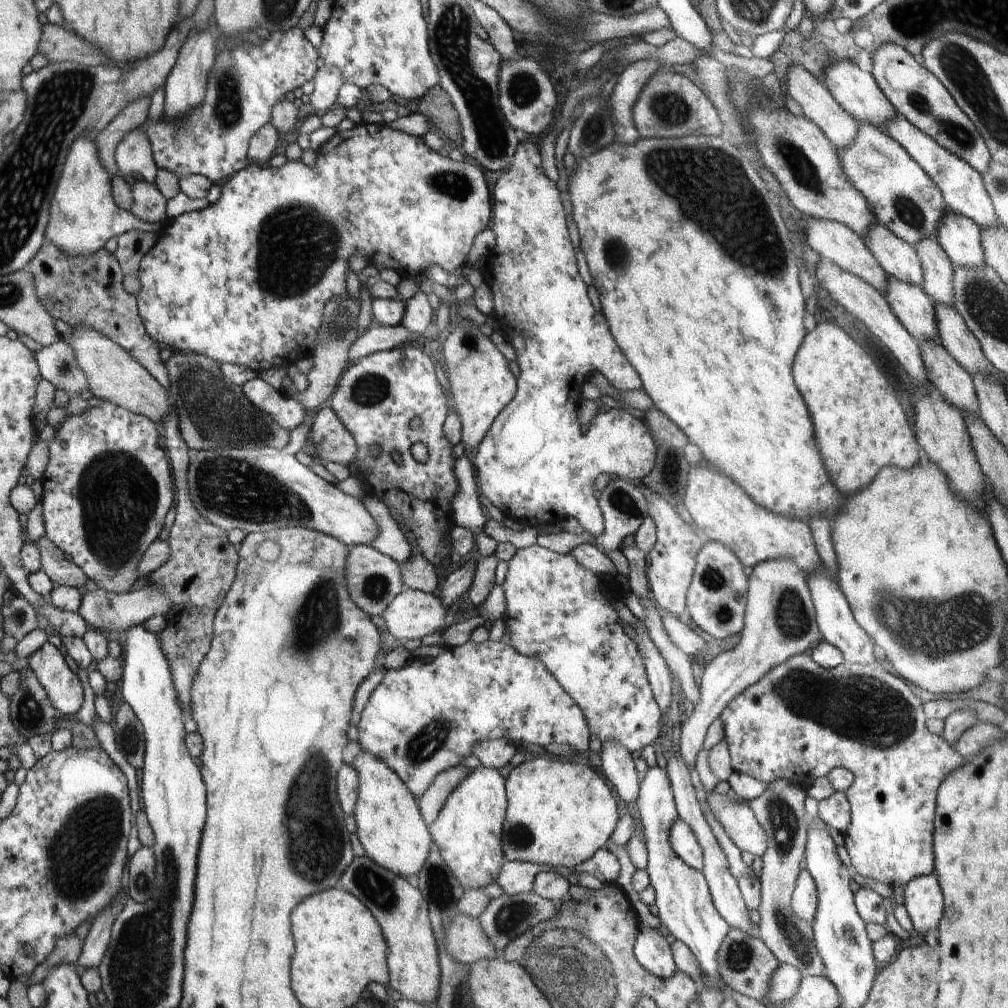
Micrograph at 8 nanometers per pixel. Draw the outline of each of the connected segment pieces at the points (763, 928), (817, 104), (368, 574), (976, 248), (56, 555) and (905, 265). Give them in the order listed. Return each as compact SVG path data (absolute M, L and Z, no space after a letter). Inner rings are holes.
M786 780L772 781L768 789L759 797L749 800L749 806L766 831L767 847L762 857L761 904L758 907L760 921L756 935L766 943L779 964L794 966L803 977L822 975L824 964L814 946L811 923L798 918L792 910L792 894L800 876L800 862L805 858L806 834L808 834L809 815L804 809L807 791L790 784Z
M790 64L790 66L788 66L786 86L788 86L787 94L792 96L798 103L802 114L804 114L808 120L812 120L816 126L820 127L820 130L826 135L826 138L828 138L835 149L844 150L844 148L848 148L848 146L854 142L856 132L858 132L858 121L854 120L854 118L836 102L836 99L828 92L828 89L823 83L815 76L812 76L812 73L806 70L804 66L800 66L800 64Z
M351 546L347 562L348 590L352 599L366 614L382 616L389 608L390 602L401 593L404 588L400 576L400 564L389 555L382 554L373 546Z
M947 211L936 239L955 266L982 266L985 262L981 229L970 218Z
M50 537L38 541L42 550L43 571L54 580L57 585L68 585L83 588L88 584L88 574L73 560L68 560L64 550Z
M874 222L865 243L889 276L914 286L923 286L924 272L916 249L898 238L889 228Z

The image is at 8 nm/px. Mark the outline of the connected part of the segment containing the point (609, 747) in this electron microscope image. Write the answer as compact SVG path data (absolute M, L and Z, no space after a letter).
M608 742L600 752L603 773L614 786L615 793L625 808L635 808L639 795L639 782L632 754L620 742Z

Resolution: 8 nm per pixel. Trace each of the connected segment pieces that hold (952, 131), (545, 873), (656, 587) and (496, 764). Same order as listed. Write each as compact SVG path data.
M896 43L880 46L872 58L871 73L886 98L897 109L897 114L909 119L918 130L924 131L958 158L965 159L981 175L988 172L992 161L991 154L969 115L958 106L956 99L950 96L945 83L933 71L926 70L905 47Z
M544 869L537 873L532 892L552 900L559 907L569 897L573 883L574 881L567 879L562 873L558 874L557 870Z
M642 480L636 485L645 492L645 498L649 500L649 514L654 520L657 534L654 548L646 553L646 576L652 600L660 609L679 617L687 607L686 594L695 570L695 556L708 539L704 533L698 532L694 523L684 522L678 511L664 498L660 498L656 492L650 492L650 488L644 486Z
M507 738L486 740L474 746L472 755L486 768L501 770L514 757L517 747Z

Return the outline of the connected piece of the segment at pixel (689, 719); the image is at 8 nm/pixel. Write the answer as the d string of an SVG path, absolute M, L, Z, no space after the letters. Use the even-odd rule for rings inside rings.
M770 560L753 566L750 575L749 606L746 626L740 642L729 651L705 663L700 680L700 698L694 712L682 719L679 754L686 766L694 768L698 753L705 744L709 726L718 720L730 702L749 686L764 678L772 669L800 653L812 650L824 639L817 625L816 606L809 590L805 571L792 560Z

